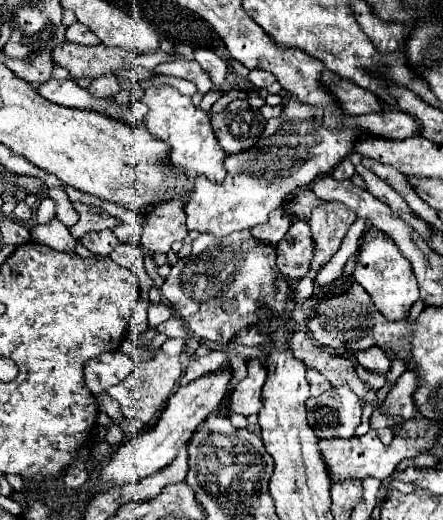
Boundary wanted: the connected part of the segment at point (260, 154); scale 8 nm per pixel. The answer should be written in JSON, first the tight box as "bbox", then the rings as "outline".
{"bbox":[186,100,418,236],"outline":[[[290,100],[278,118],[266,120],[256,146],[226,156],[226,178],[222,184],[212,184],[204,176],[196,176],[194,192],[186,204],[188,230],[226,236],[234,230],[250,230],[264,224],[268,214],[284,206],[284,202],[290,202],[300,188],[308,188],[316,178],[332,174],[332,170],[354,152],[354,136],[358,136],[358,132],[404,140],[418,136],[418,128],[418,122],[410,114],[384,108],[382,112],[346,116],[342,128],[332,130],[322,124],[322,108],[308,108],[308,104]]]}

